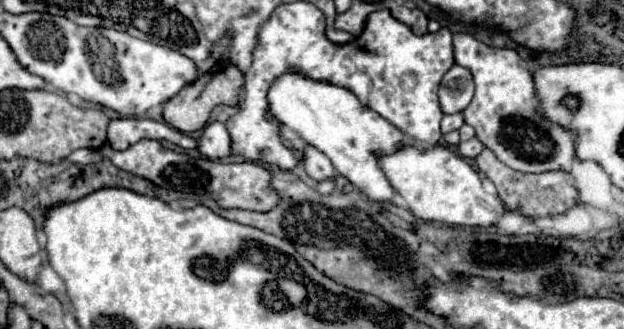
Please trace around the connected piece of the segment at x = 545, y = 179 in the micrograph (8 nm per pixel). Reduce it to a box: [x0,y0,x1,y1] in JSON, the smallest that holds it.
[475,149,579,219]

